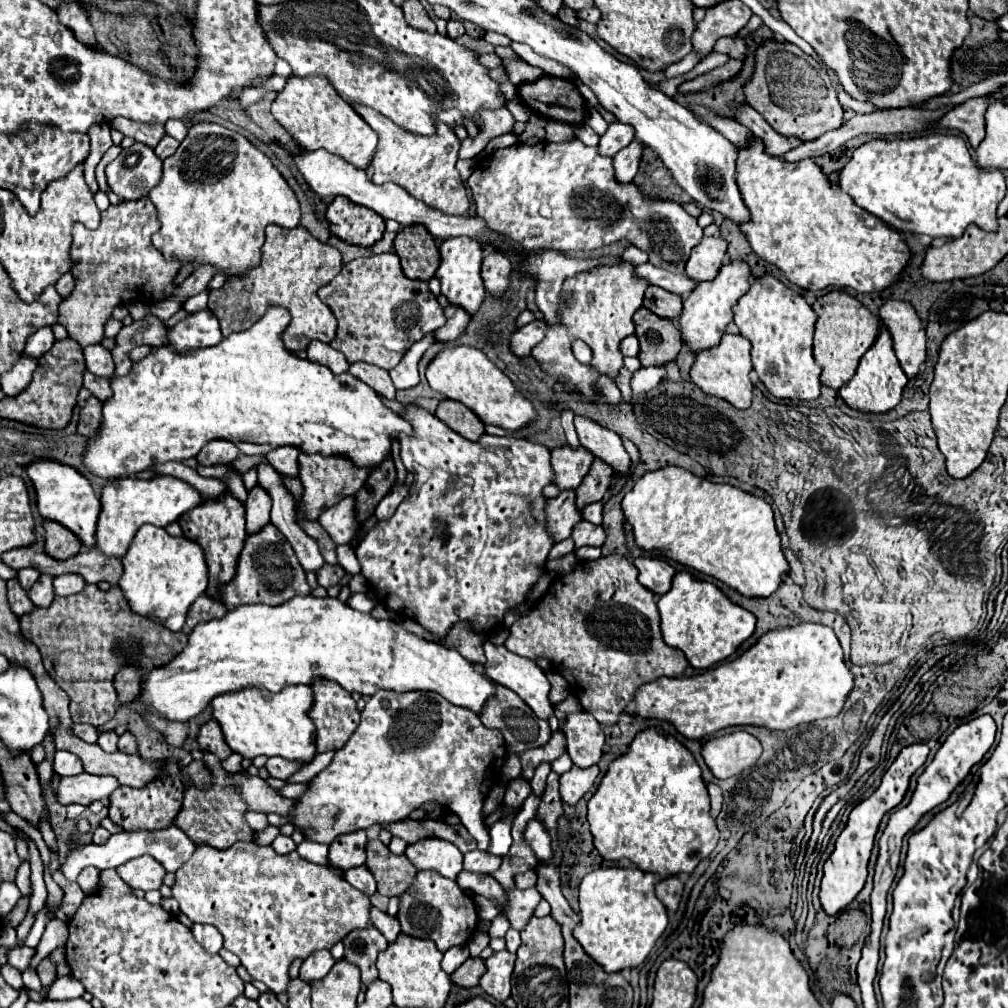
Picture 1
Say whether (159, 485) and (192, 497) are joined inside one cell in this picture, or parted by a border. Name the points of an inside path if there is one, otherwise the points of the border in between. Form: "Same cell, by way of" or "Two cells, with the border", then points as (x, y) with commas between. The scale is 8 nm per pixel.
Same cell, by way of (177, 490)

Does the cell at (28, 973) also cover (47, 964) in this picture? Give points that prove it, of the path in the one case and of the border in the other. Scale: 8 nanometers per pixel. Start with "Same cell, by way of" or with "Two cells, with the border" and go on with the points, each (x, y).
Two cells, with the border (36, 969), (38, 972), (38, 976), (40, 977), (40, 982), (42, 982), (43, 992)

